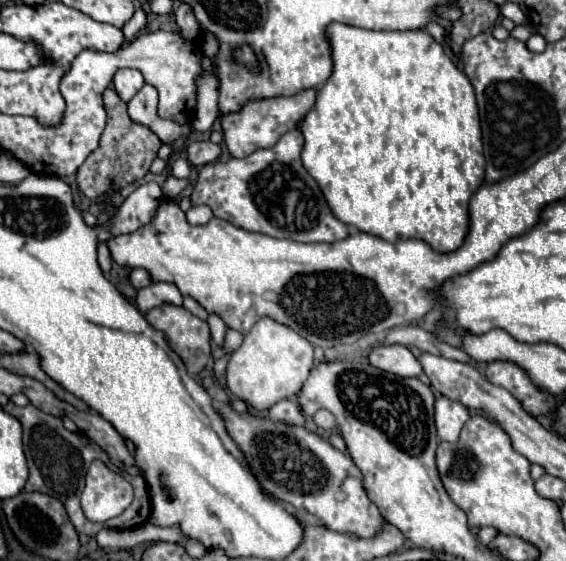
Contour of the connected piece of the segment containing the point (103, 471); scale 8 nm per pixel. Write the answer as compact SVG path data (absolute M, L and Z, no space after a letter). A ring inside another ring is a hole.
M102 460L88 468L86 488L82 492L82 510L92 522L106 522L120 516L132 504L132 484L110 470Z

